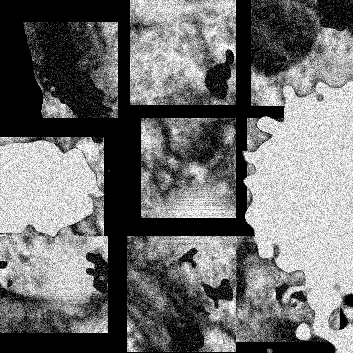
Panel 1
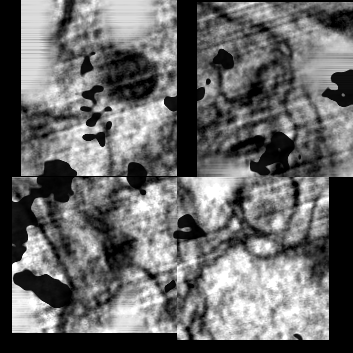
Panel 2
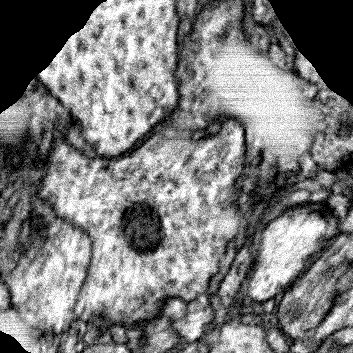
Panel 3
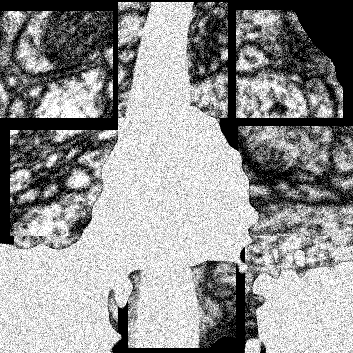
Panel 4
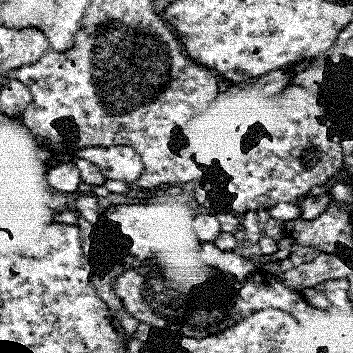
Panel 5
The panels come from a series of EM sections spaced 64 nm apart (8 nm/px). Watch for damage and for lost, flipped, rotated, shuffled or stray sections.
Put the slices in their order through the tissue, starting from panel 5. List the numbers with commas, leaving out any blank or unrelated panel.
5, 4, 1, 2, 3

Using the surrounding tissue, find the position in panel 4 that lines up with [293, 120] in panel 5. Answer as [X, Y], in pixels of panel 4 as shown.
[293, 148]

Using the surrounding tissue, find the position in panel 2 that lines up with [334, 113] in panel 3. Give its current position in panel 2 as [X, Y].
[222, 37]

